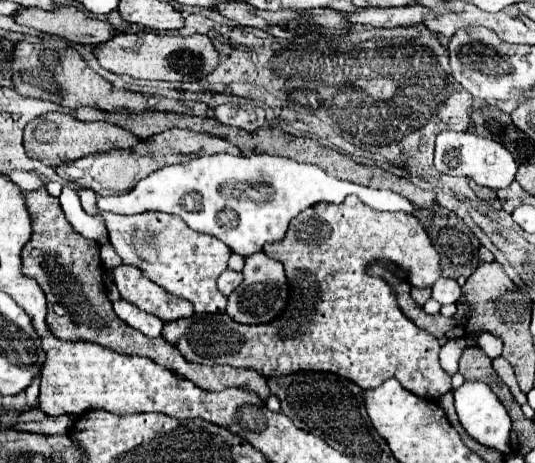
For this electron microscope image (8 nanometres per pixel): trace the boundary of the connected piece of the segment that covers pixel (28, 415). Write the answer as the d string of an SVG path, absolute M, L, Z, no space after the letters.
M34 407L34 409L22 411L20 417L18 417L18 423L26 423L26 421L42 421L44 417L46 417L46 413L40 411L40 407Z

